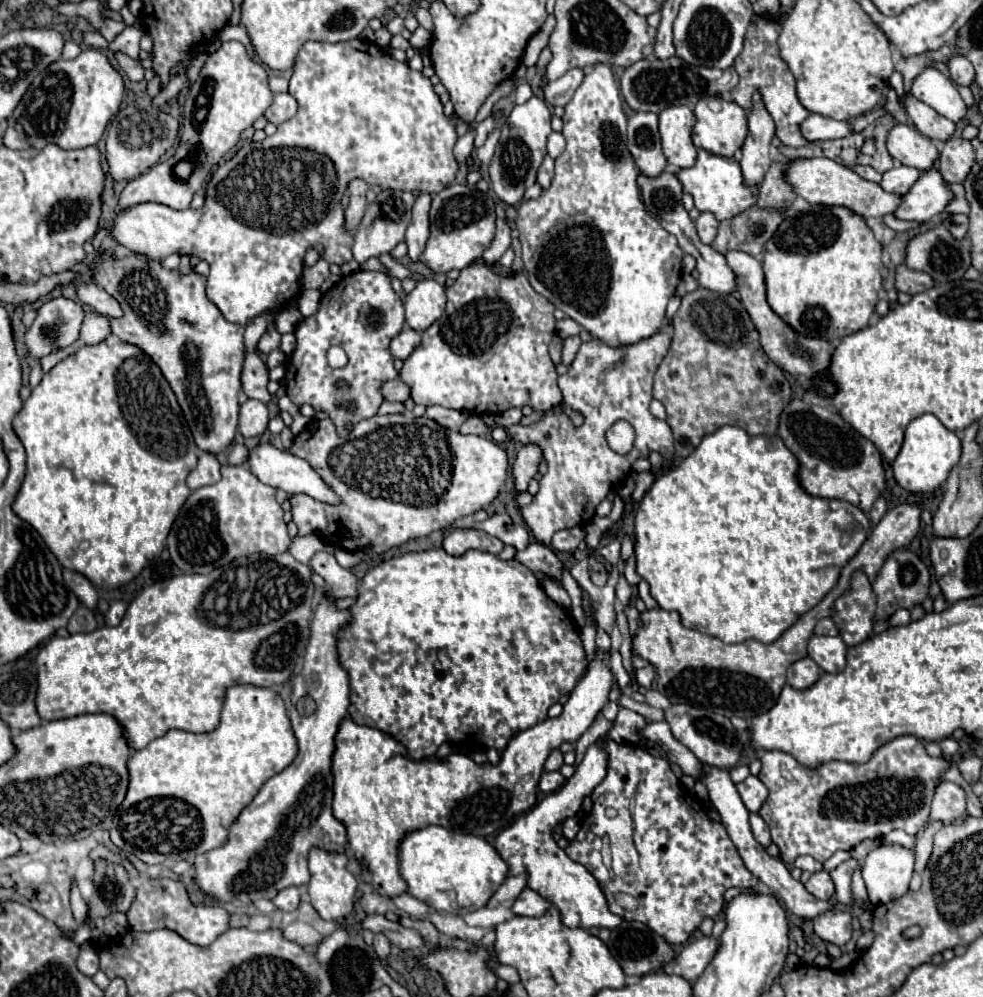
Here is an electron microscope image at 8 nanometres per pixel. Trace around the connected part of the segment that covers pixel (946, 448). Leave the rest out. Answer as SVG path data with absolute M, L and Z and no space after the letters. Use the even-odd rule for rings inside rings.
M921 415L907 425L903 447L897 455L897 459L893 461L895 481L905 491L915 493L915 495L931 493L945 483L951 467L959 461L959 455L961 455L959 437L953 431L945 429L943 423L935 415Z

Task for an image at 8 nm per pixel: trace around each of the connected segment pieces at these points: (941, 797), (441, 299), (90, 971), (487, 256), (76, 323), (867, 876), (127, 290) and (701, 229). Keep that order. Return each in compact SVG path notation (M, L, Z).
M941 781L937 785L933 803L931 803L931 819L939 819L945 823L951 823L953 819L965 815L965 791L951 783L951 781Z
M423 279L405 299L405 323L425 331L445 311L445 289L435 279Z
M83 945L81 947L81 953L77 957L77 969L83 973L83 975L95 975L99 971L99 959L97 959L97 953L91 945Z
M497 219L497 231L493 237L493 243L489 245L489 249L483 253L483 259L487 265L495 263L497 259L501 259L501 255L511 247L511 229L503 219Z
M55 297L37 307L33 325L25 331L25 345L33 359L43 359L79 339L85 319L83 305L73 299Z
M879 845L863 863L863 881L873 905L905 895L913 875L915 851L903 845Z
M101 251L95 261L89 265L93 271L93 283L105 289L117 303L121 303L123 315L121 319L109 319L111 335L119 337L125 343L131 343L135 347L141 347L153 363L161 369L167 383L171 385L181 411L185 415L185 421L193 433L193 439L201 451L219 453L227 449L237 433L237 421L239 421L239 391L241 391L241 367L243 367L243 327L239 323L227 321L215 303L211 303L205 295L205 283L207 277L199 275L195 271L183 275L181 271L165 269L161 261L145 259L135 253L111 253Z
M703 211L695 223L697 223L697 233L699 233L701 241L709 245L709 243L715 239L715 235L717 235L719 221L715 219L715 215L713 215L713 213L709 213L709 211Z

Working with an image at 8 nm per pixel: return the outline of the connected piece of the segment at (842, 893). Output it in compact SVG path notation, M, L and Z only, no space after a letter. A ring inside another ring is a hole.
M847 859L831 871L831 879L835 883L835 899L841 905L851 905L851 875L859 869L861 863L857 859Z

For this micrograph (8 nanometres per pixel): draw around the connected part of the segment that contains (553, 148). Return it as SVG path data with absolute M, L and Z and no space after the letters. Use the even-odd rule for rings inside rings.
M551 133L549 139L547 139L547 155L555 159L555 157L559 157L563 153L563 149L565 149L563 135L561 133Z

